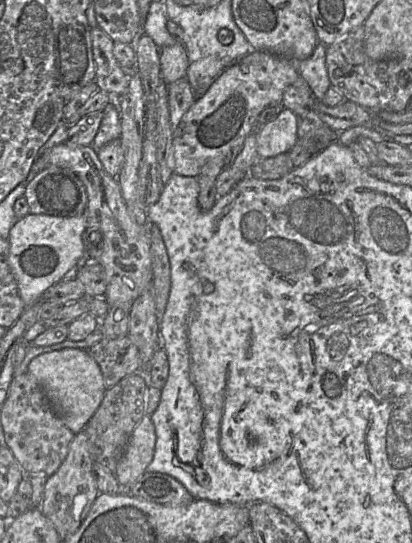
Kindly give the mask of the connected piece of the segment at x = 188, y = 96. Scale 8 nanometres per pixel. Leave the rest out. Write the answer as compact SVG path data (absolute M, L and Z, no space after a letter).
M186 78L170 83L167 85L167 90L171 127L174 138L176 135L180 135L180 122L198 98L196 98Z

